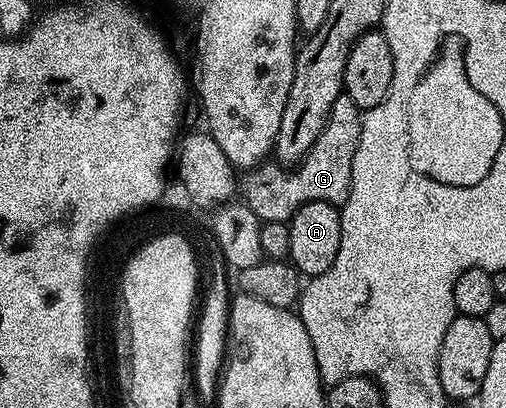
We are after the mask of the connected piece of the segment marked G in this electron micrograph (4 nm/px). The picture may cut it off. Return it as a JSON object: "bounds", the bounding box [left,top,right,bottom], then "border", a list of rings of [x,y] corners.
{"bounds":[242,94,362,224],"border":[[[346,94],[339,96],[327,119],[325,130],[321,130],[315,145],[294,170],[288,170],[278,162],[264,162],[259,167],[250,169],[244,175],[247,176],[244,180],[242,177],[242,203],[247,204],[259,220],[268,224],[290,221],[297,210],[309,202],[329,202],[342,206],[351,193],[353,154],[357,154],[362,125],[361,109],[355,105],[353,98]]]}

